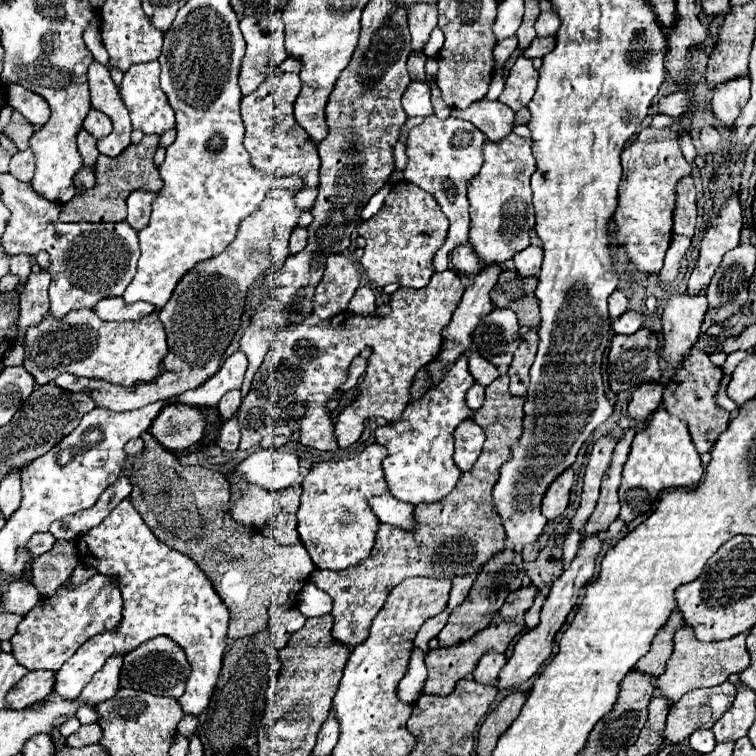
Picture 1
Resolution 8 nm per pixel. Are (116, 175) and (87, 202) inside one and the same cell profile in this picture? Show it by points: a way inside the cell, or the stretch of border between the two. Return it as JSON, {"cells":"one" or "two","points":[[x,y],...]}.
{"cells":"one","points":[[106,189]]}

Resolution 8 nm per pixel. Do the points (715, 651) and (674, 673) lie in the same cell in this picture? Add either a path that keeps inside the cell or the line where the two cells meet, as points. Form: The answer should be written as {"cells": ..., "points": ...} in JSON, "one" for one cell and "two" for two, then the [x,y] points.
{"cells":"one","points":[[699,656]]}

